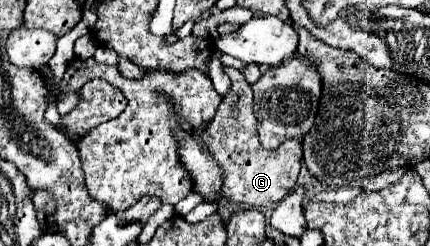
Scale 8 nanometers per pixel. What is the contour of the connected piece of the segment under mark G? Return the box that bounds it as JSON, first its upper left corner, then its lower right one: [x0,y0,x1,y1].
[201,68,301,208]

